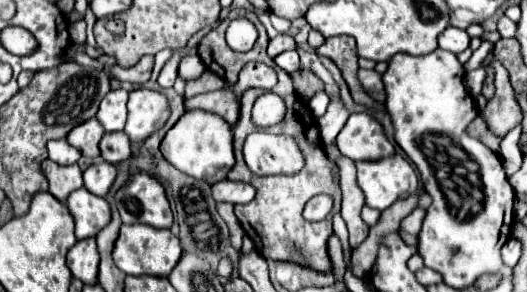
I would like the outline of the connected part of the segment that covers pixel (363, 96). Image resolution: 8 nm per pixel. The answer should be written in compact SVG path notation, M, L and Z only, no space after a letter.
M336 36L336 38L326 38L326 42L316 48L316 52L320 56L326 56L330 58L342 72L348 88L350 88L350 94L354 98L354 102L358 104L364 104L364 106L370 106L370 108L382 108L378 102L374 102L366 92L364 88L360 86L358 78L356 78L356 70L358 70L358 56L356 56L356 42L352 42L352 38L348 36Z

